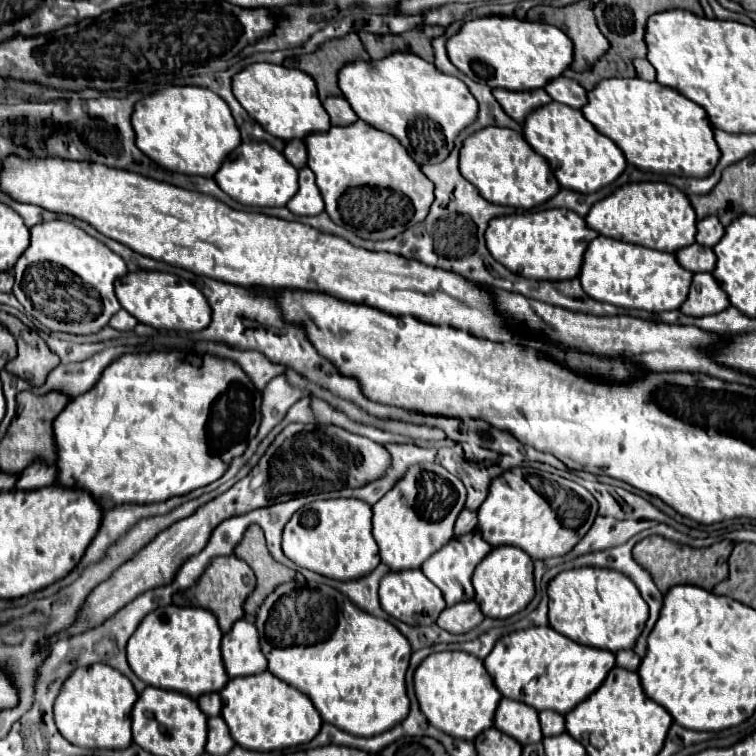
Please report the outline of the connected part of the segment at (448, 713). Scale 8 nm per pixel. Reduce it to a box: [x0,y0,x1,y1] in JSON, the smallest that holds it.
[415,651,501,741]

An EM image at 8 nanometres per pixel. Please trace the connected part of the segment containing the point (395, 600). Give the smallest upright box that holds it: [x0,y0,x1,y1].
[379,569,445,625]

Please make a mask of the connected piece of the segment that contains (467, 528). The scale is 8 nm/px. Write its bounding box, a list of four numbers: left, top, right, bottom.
[455,509,477,535]

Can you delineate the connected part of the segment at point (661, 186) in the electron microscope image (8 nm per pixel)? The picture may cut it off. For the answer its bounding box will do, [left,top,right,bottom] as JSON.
[585,181,695,253]

